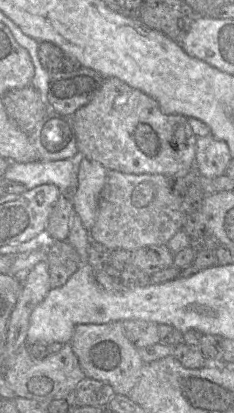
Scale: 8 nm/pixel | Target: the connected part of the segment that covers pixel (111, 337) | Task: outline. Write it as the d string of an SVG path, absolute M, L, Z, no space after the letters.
M122 322L79 324L70 345L85 377L110 385L116 395L128 396L138 382L144 363L138 349L124 335Z

